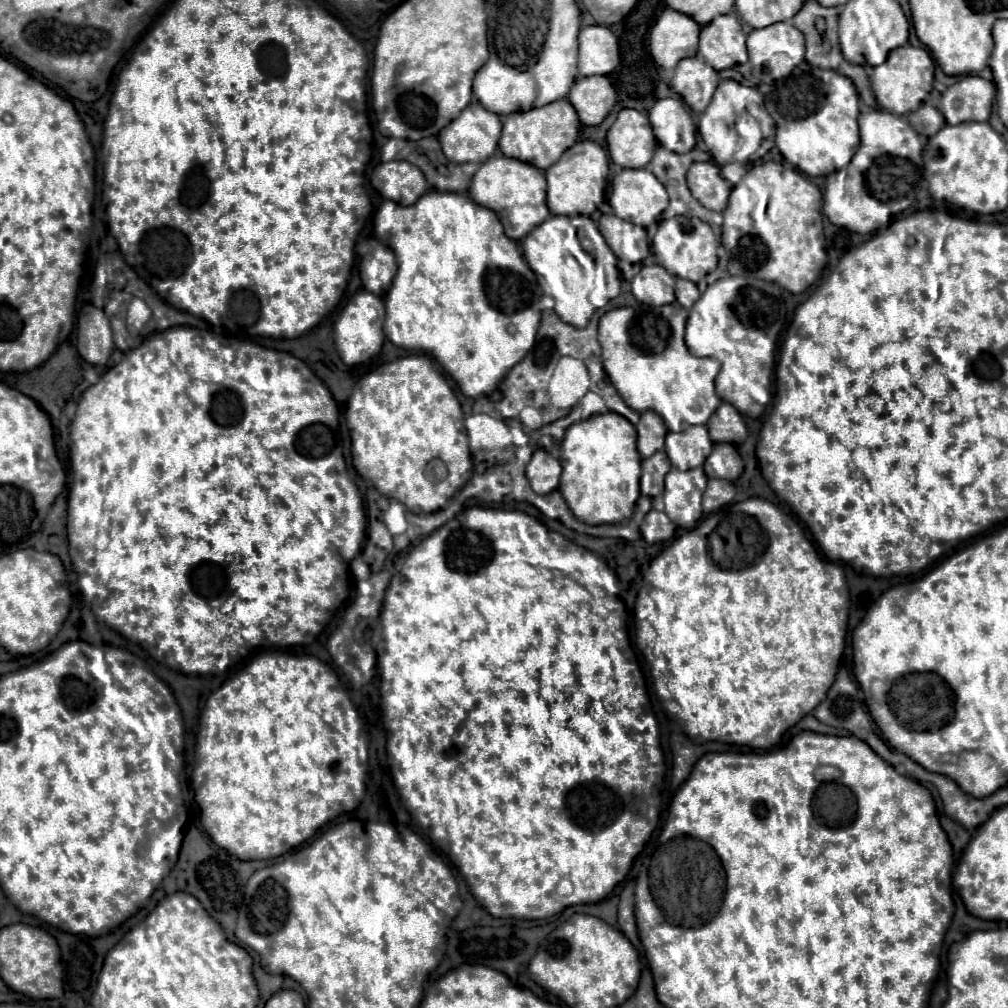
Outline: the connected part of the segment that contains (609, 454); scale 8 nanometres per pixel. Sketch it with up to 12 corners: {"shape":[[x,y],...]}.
{"shape":[[635,427],[567,429],[559,491],[579,521],[621,523],[641,495]]}

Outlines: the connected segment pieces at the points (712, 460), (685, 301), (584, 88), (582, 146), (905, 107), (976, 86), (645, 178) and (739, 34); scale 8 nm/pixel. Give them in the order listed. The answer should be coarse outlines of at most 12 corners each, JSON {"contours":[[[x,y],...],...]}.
{"contours":[[[715,445],[707,477],[735,481],[743,459],[733,445]],[[677,277],[675,297],[685,309],[701,297],[693,281]],[[579,77],[569,101],[583,125],[599,125],[617,101],[607,77]],[[577,141],[545,171],[553,215],[591,215],[609,161]],[[903,45],[875,67],[877,103],[895,115],[917,111],[933,89],[935,63]],[[967,75],[947,87],[939,111],[949,125],[987,121],[995,85]],[[623,169],[609,205],[649,227],[667,209],[665,187],[647,169]],[[735,13],[701,29],[699,53],[715,71],[747,63]]]}

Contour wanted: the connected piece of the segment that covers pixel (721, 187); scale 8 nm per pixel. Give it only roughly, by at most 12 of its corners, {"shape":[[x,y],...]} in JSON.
{"shape":[[715,163],[687,171],[691,195],[711,211],[723,211],[731,183]]}

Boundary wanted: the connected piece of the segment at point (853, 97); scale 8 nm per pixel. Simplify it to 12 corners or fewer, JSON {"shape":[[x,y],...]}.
{"shape":[[801,63],[765,107],[777,149],[811,177],[859,147],[849,77]]}

